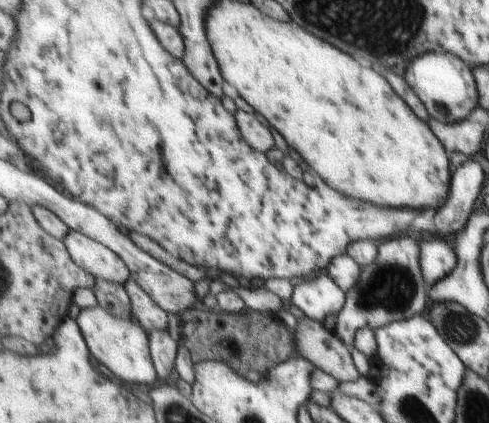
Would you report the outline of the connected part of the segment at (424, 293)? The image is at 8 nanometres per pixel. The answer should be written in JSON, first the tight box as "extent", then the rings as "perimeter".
{"extent":[335,237,430,347],"perimeter":[[[414,237],[390,238],[378,242],[378,255],[375,260],[361,269],[358,283],[345,292],[346,301],[344,307],[337,315],[337,327],[335,333],[338,334],[347,344],[354,347],[355,335],[360,328],[372,328],[377,330],[385,325],[409,320],[414,316],[426,315],[430,307],[429,287],[423,276],[421,266],[421,245]]]}

